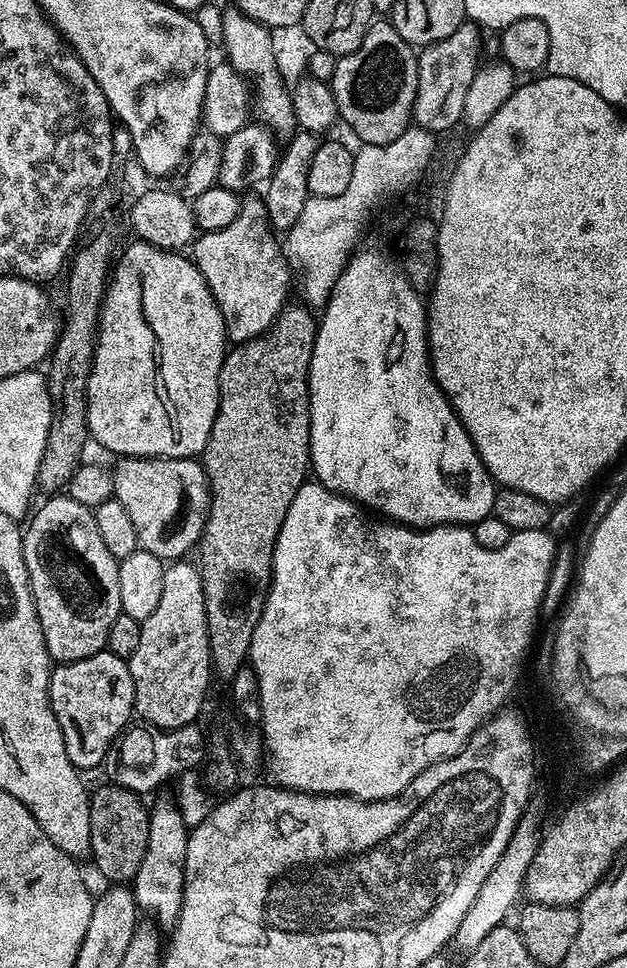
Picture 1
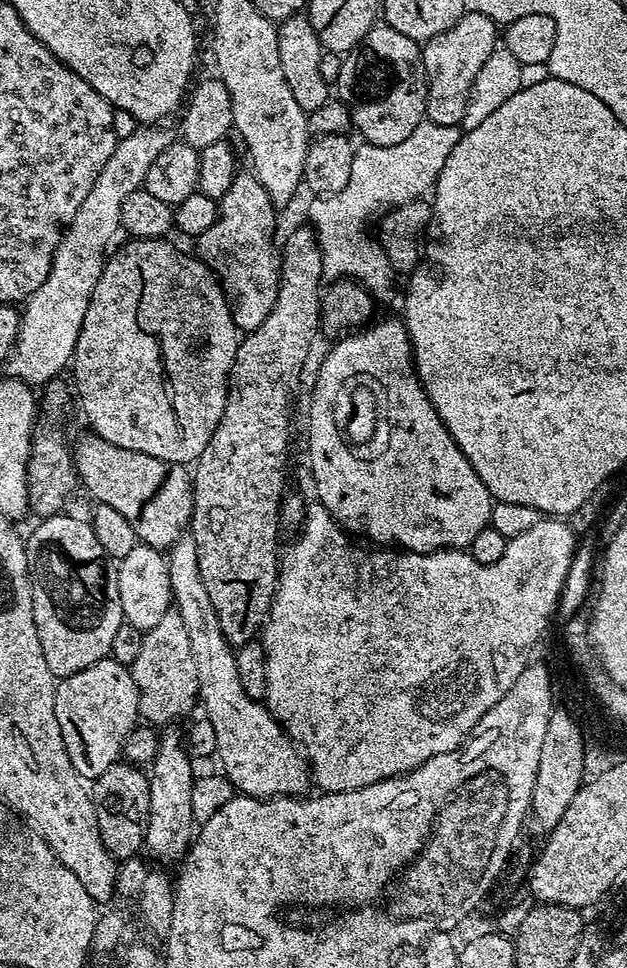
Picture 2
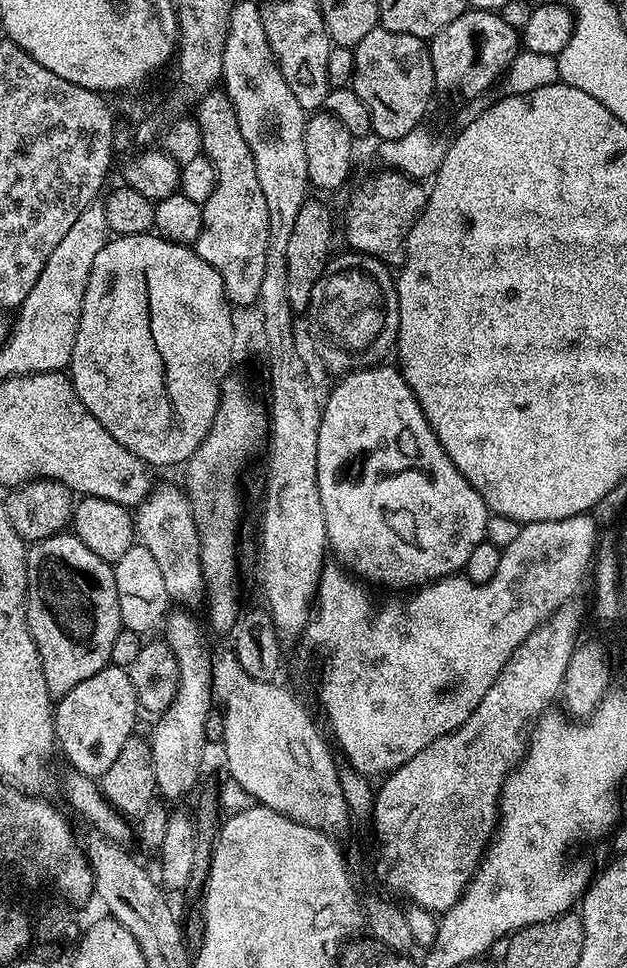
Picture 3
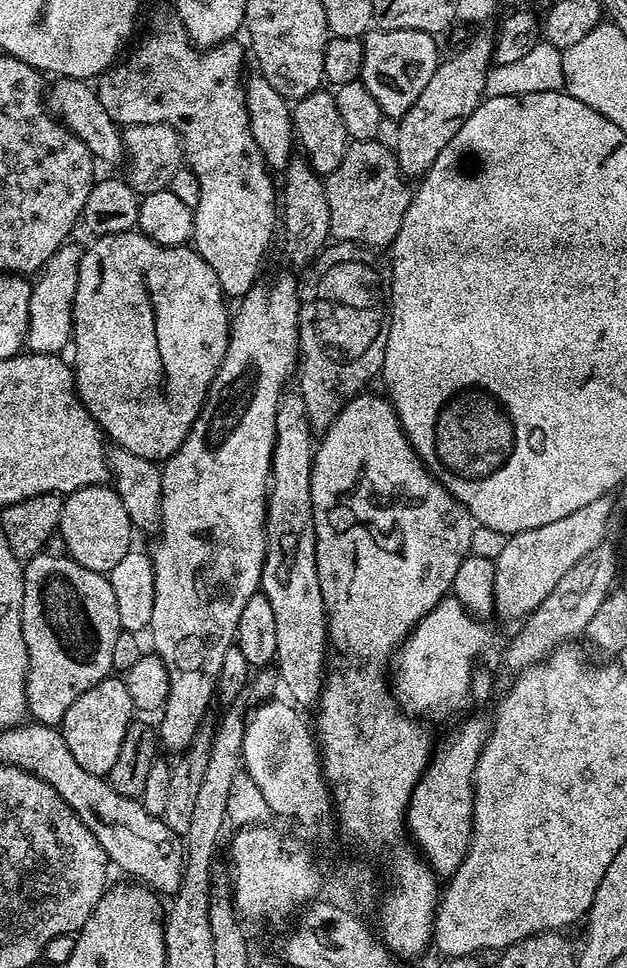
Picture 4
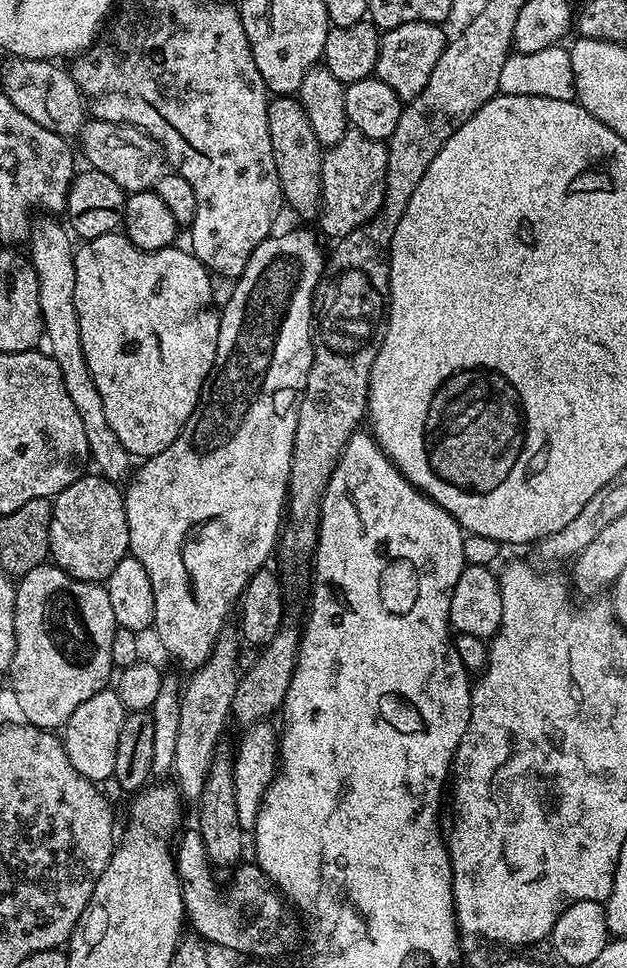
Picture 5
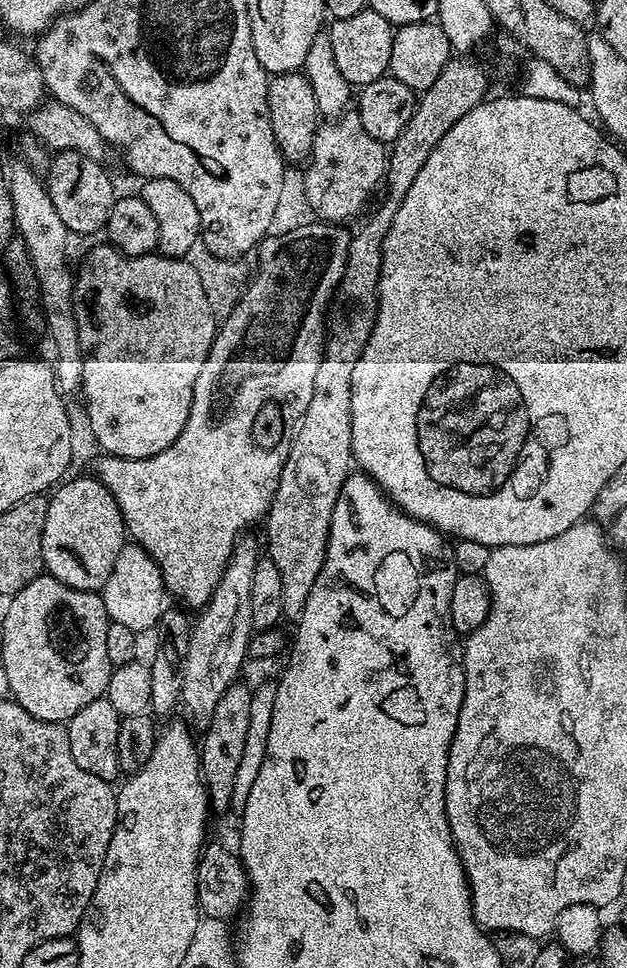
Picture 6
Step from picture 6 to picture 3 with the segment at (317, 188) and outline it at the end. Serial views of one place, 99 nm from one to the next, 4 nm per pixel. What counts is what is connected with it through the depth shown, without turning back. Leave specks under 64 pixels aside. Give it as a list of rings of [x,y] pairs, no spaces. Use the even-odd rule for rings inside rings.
[[[380,171],[377,176],[362,181],[353,190],[348,200],[348,209],[344,212],[344,236],[348,239],[347,247],[351,251],[376,256],[389,266],[400,266],[404,262],[408,229],[426,206],[429,189],[419,179],[412,179],[401,172]]]

